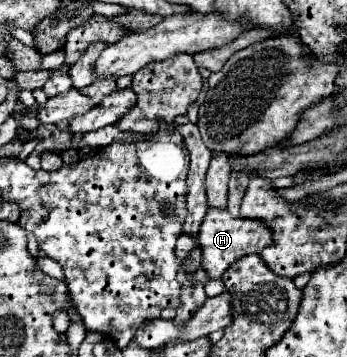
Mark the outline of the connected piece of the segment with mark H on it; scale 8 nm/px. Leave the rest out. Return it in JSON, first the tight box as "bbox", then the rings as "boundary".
{"bbox":[198,207,272,279],"boundary":[[[210,207],[198,231],[198,243],[202,249],[202,269],[210,275],[210,279],[218,279],[236,259],[250,253],[260,253],[266,245],[270,245],[272,231],[262,219],[230,219],[228,209]]]}

